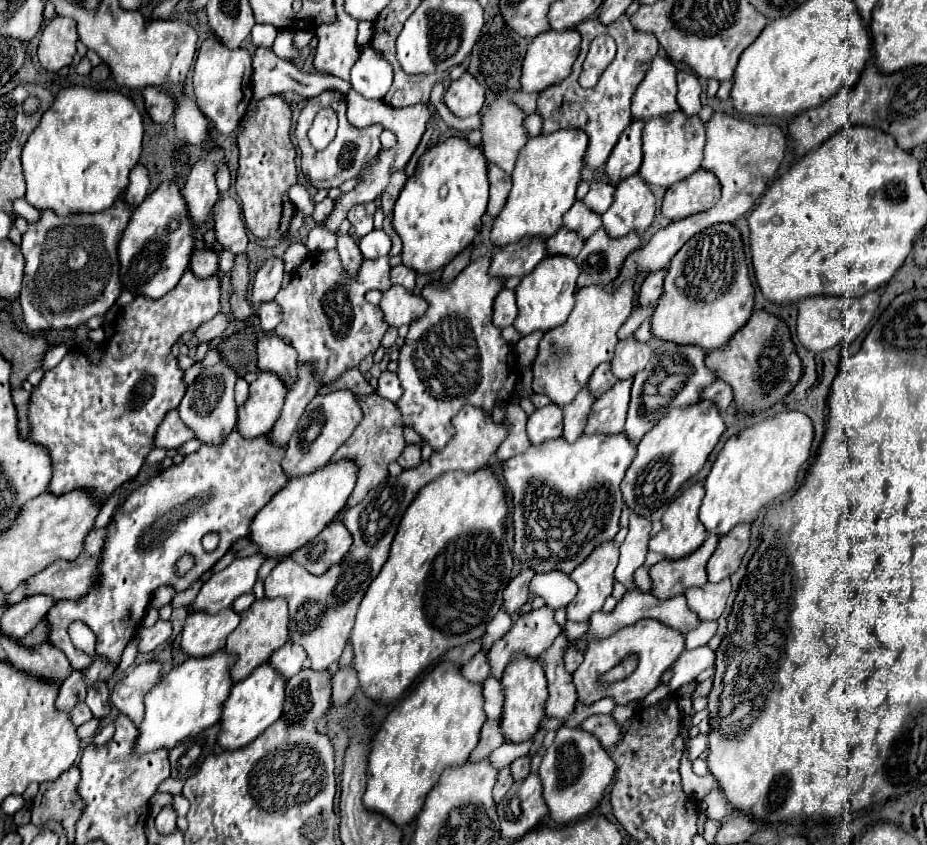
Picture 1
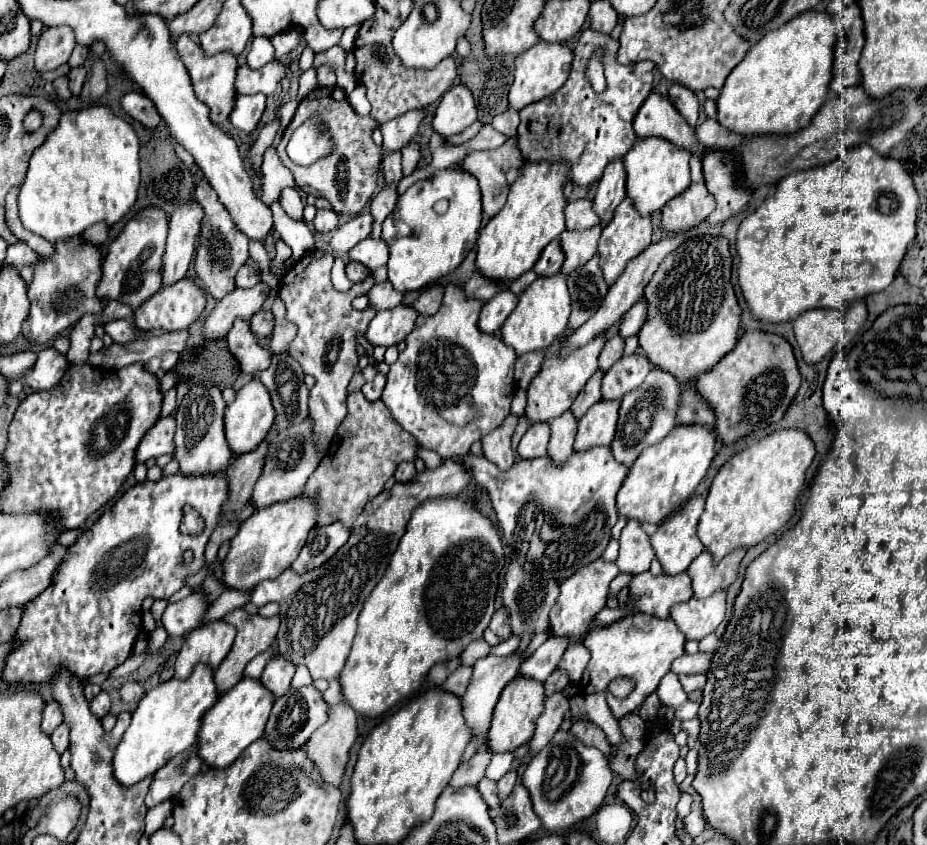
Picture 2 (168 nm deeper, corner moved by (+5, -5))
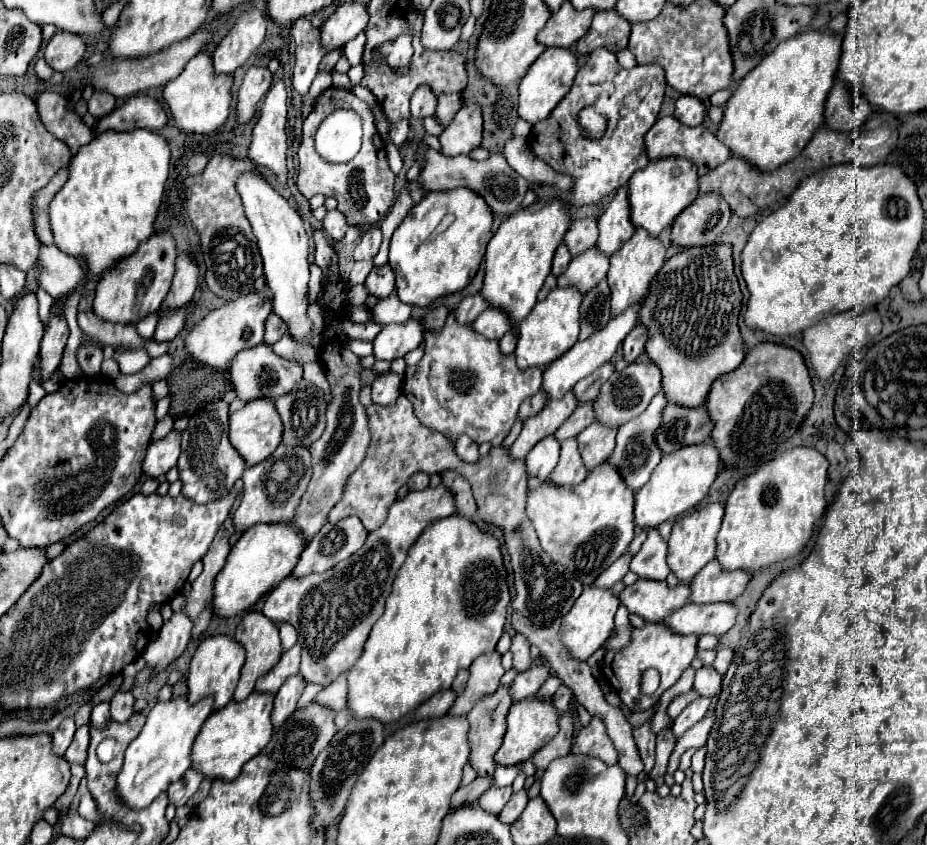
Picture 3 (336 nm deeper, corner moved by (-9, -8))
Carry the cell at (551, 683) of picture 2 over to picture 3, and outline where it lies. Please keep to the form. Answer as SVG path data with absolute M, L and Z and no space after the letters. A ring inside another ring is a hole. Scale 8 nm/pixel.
M560 686L554 696L552 696L552 706L558 710L558 714L566 714L568 708L570 708L570 698L572 698L572 692L568 686Z

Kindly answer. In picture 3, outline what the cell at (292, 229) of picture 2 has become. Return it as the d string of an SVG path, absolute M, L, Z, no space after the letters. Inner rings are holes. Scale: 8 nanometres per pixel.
M282 77L268 92L248 148L250 160L286 180L286 86Z

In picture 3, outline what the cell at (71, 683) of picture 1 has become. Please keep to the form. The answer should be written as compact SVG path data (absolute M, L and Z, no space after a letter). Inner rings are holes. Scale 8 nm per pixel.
M66 718L60 728L52 734L52 752L56 756L64 756L64 752L68 750L68 746L72 744L76 726L74 726L74 718Z

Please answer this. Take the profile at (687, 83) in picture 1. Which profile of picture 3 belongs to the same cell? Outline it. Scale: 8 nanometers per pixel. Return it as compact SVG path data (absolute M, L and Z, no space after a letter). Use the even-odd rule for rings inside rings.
M680 96L676 100L674 118L684 126L700 126L704 120L704 114L706 114L706 108L700 100L692 96Z

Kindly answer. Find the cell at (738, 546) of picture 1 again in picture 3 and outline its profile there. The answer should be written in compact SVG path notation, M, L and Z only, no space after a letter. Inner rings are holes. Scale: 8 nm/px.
M712 560L690 582L690 590L692 590L690 602L694 604L732 602L746 590L748 582L750 576L746 572L724 572L718 560Z

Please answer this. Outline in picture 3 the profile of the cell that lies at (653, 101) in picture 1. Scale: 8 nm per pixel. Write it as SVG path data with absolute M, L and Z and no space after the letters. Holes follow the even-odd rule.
M664 116L664 118L656 120L656 124L646 132L644 140L646 140L646 152L648 152L648 158L650 160L686 158L692 164L696 164L698 174L710 172L712 168L716 168L718 164L722 164L730 156L728 146L724 146L720 140L716 140L716 136L706 126L684 128L684 124L680 124L674 116Z

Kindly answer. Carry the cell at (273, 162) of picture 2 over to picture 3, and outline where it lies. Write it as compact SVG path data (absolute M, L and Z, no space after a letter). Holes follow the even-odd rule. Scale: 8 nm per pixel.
M298 18L292 28L290 36L294 40L296 48L296 66L294 66L294 78L292 86L294 90L304 96L318 72L318 64L322 56L326 54L324 48L320 48L320 38L318 38L318 28L312 26L310 18Z

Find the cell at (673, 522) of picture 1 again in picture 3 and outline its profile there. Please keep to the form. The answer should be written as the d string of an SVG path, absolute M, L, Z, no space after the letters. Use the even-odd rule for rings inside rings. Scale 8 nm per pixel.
M706 504L686 516L680 516L672 526L672 536L668 540L668 566L678 576L680 582L688 584L712 558L716 552L716 536L722 524L724 506Z

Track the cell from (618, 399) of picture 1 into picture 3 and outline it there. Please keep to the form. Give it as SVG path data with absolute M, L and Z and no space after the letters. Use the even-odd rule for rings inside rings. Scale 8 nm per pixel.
M596 422L584 428L576 436L578 450L582 454L582 460L588 472L608 458L608 452L612 452L614 448L614 438L616 438L616 428L604 428L602 424L596 424Z

